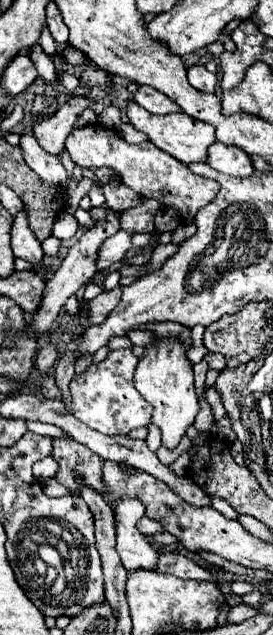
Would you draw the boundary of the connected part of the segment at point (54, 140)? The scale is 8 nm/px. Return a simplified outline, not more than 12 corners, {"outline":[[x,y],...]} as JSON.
{"outline":[[85,96],[63,104],[33,128],[49,154],[63,150],[77,116],[89,108]]}

